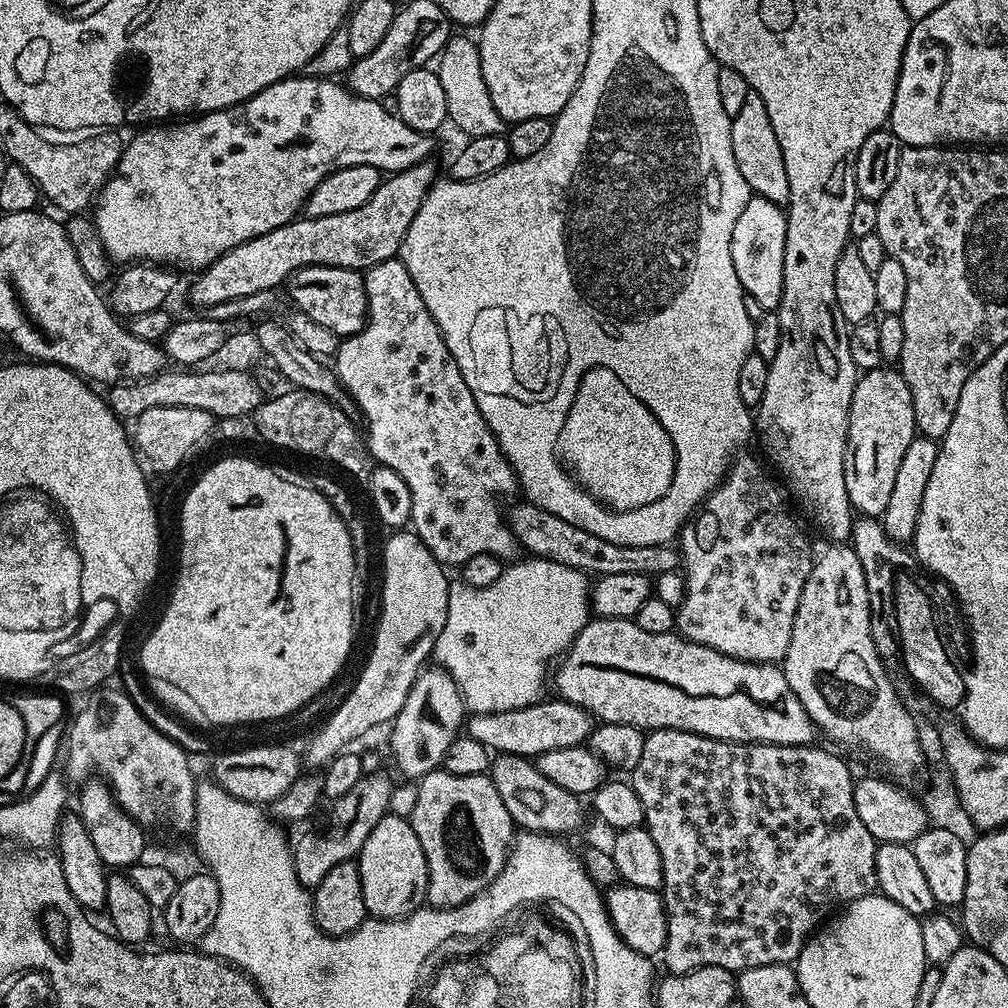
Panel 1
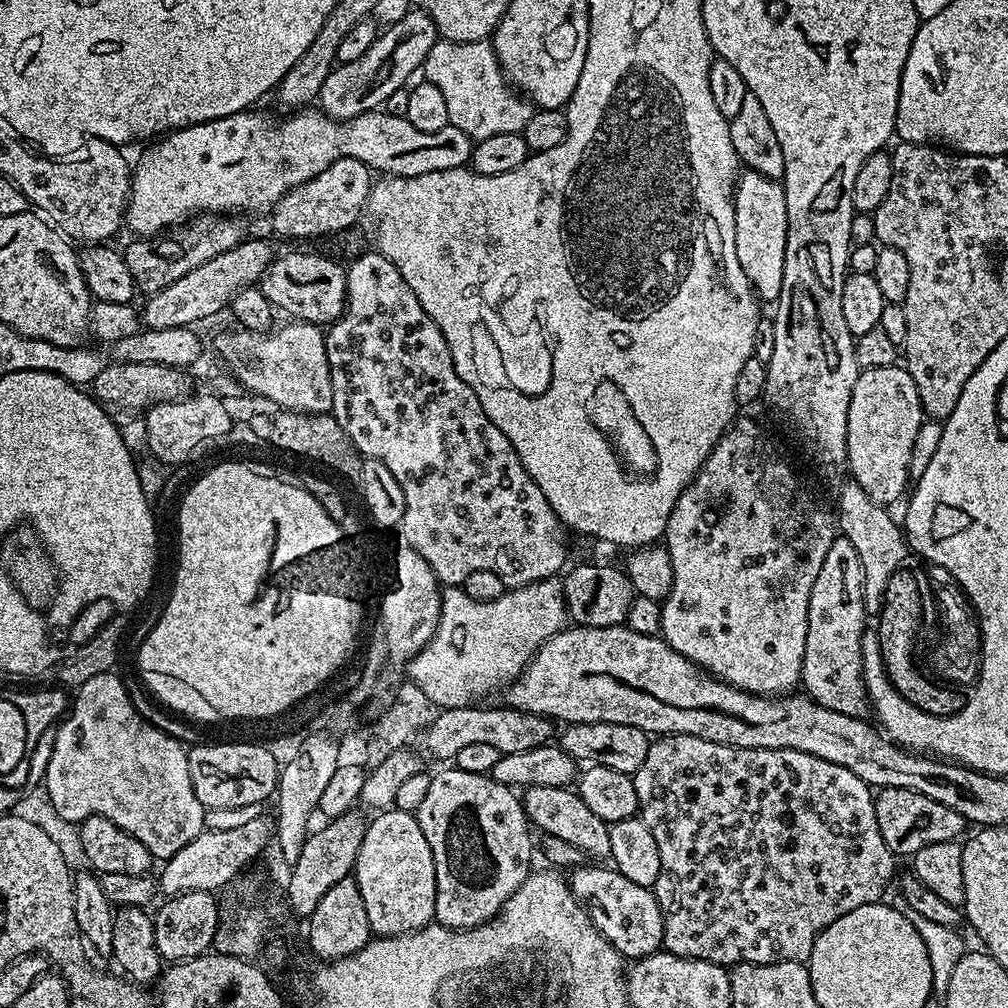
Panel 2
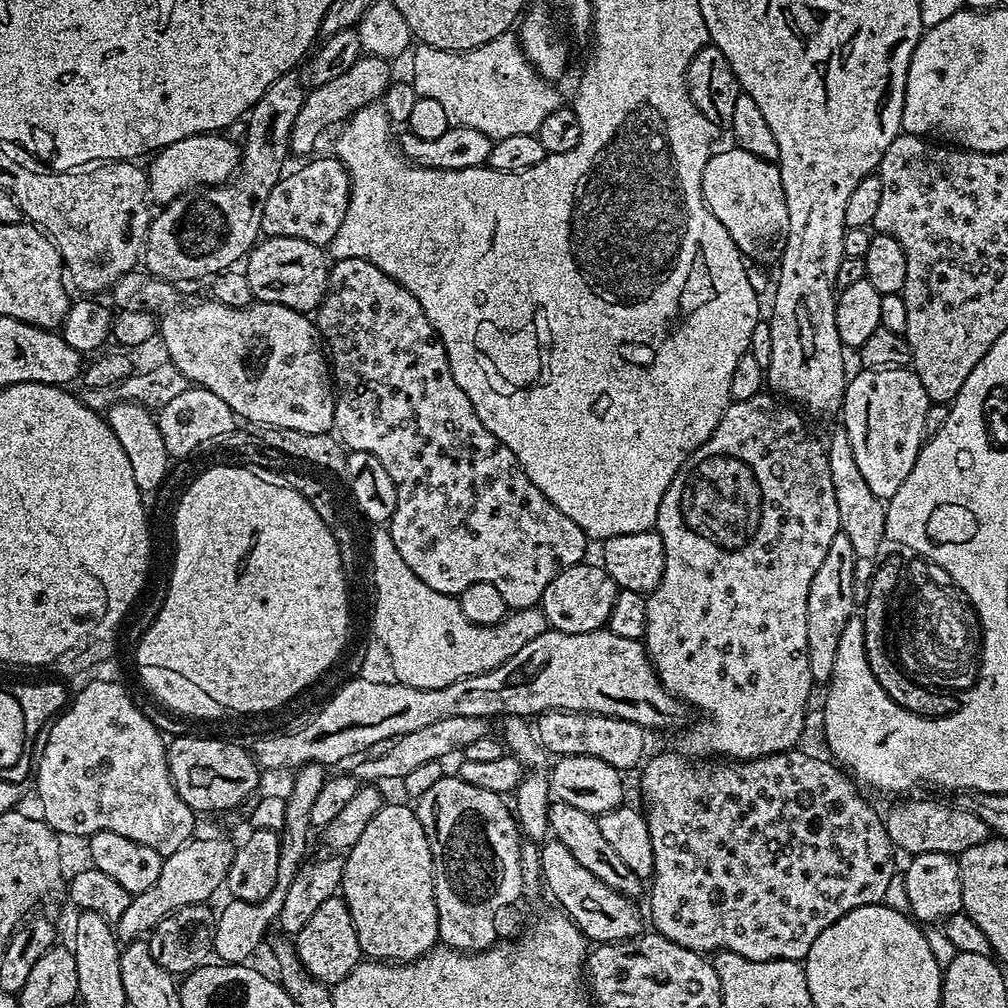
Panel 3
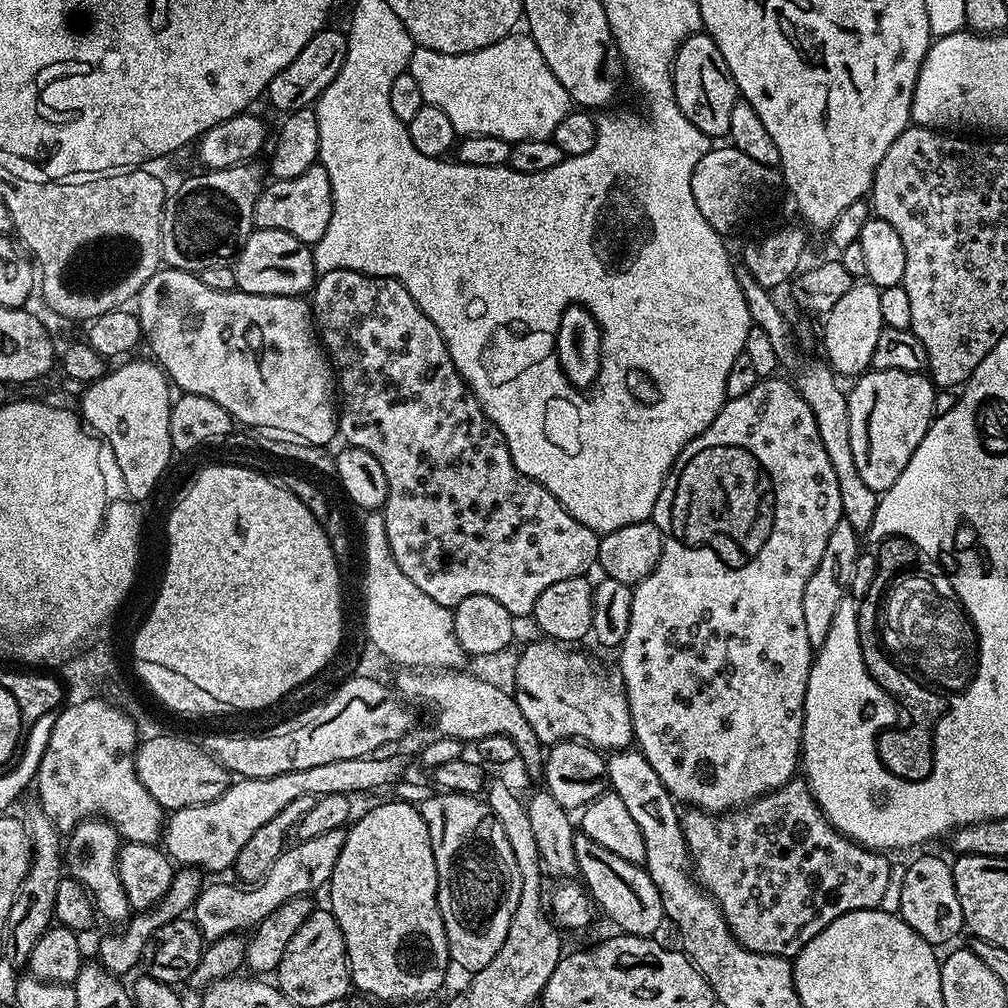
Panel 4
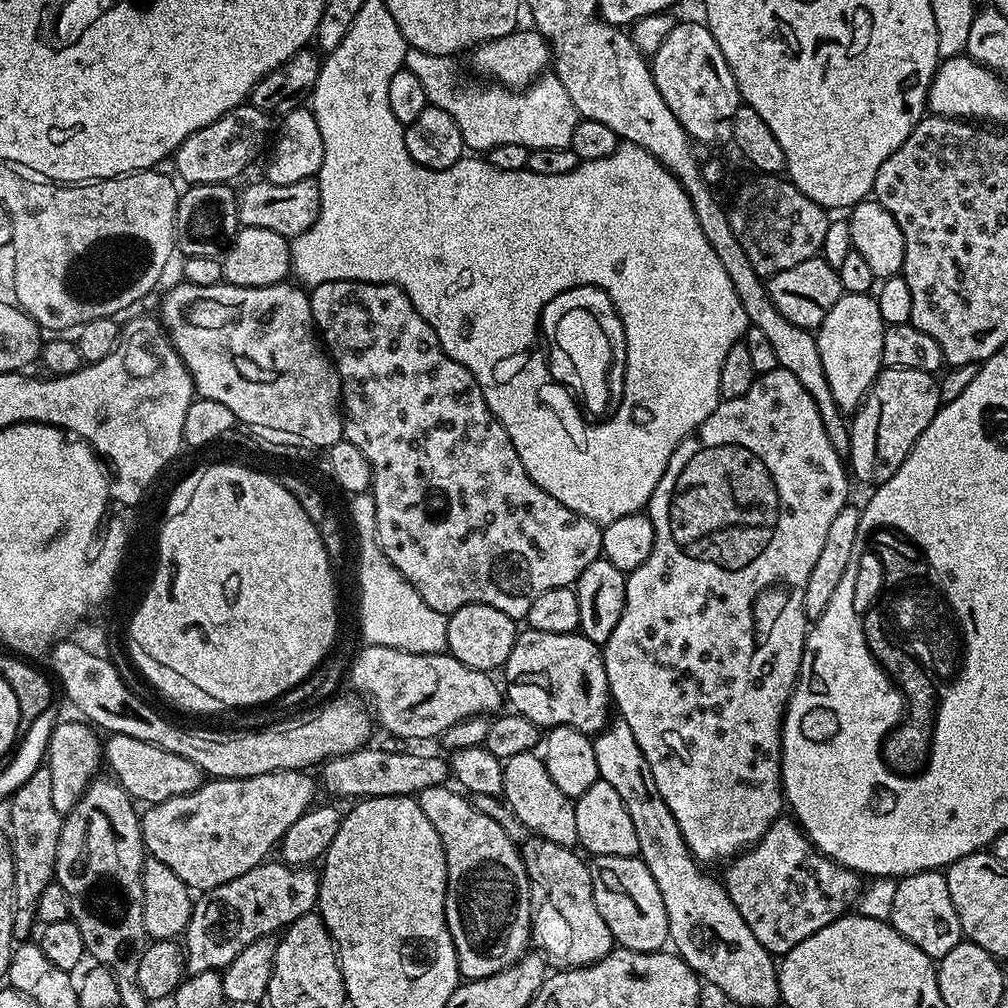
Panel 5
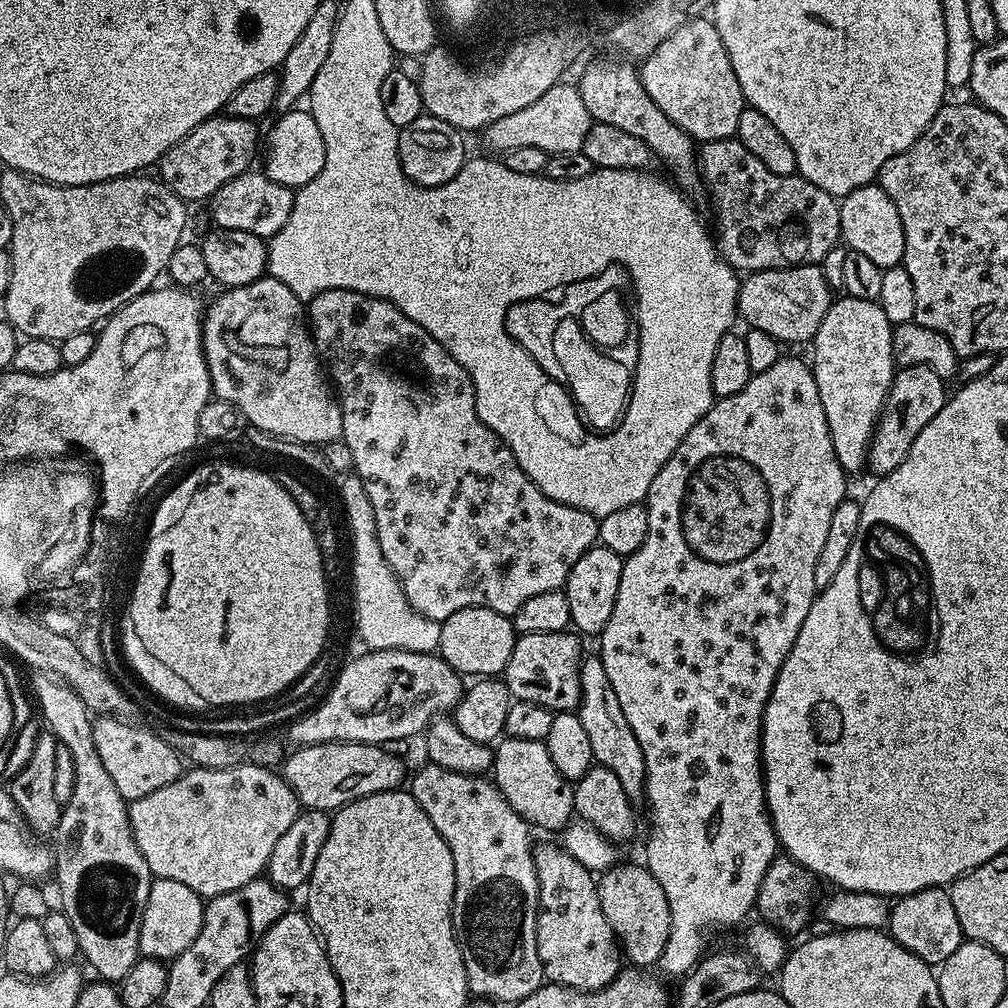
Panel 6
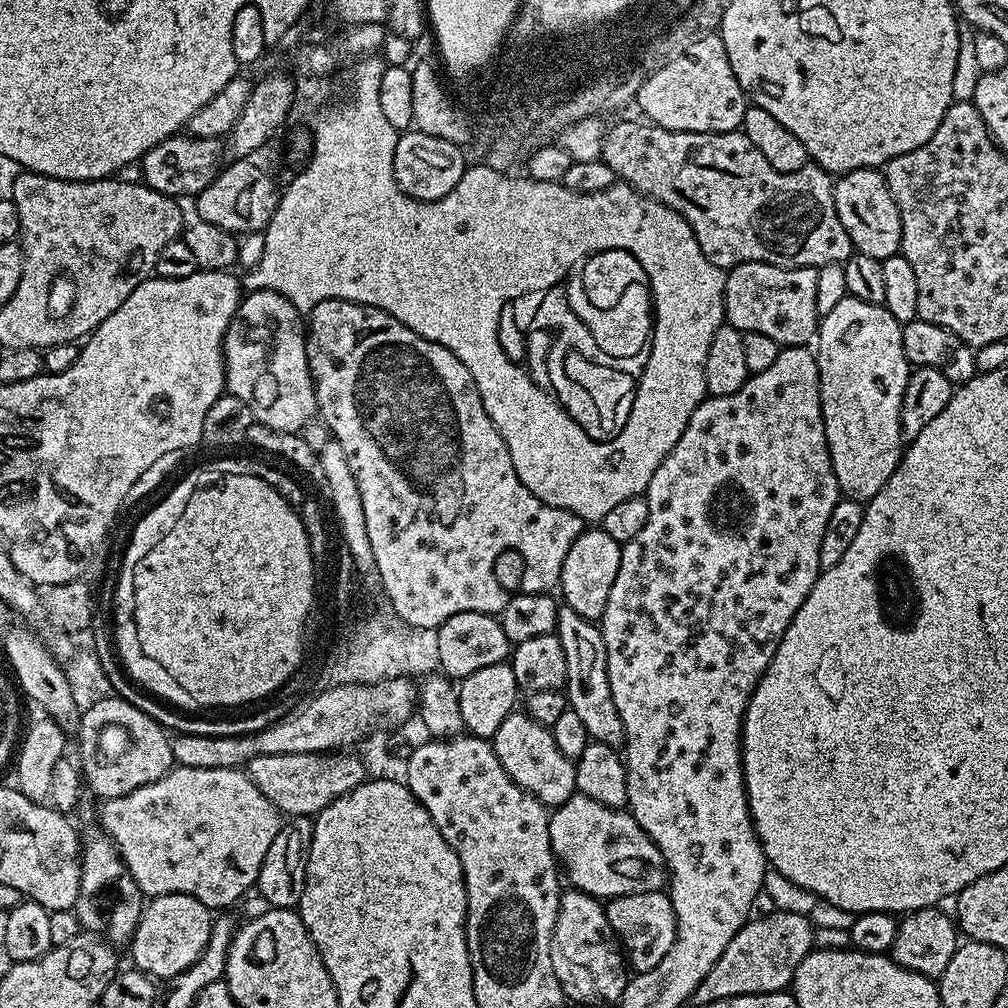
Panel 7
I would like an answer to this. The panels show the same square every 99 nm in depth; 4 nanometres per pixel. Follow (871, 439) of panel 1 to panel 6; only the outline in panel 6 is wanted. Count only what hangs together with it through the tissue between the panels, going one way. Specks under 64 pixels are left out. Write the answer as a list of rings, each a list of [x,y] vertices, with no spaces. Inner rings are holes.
[[[926,366],[900,368],[893,375],[892,385],[884,400],[884,409],[880,411],[880,421],[876,423],[872,440],[868,444],[866,468],[873,472],[873,477],[888,476],[898,470],[898,466],[902,466],[910,446],[914,446],[914,438],[918,438],[918,434],[922,434],[925,426],[936,417],[938,410],[942,410],[946,399],[944,388],[946,381],[938,378],[938,374]]]

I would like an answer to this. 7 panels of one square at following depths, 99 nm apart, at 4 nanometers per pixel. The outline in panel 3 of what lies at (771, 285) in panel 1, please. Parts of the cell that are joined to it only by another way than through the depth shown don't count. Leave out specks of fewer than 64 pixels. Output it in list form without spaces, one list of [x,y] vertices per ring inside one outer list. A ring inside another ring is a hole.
[[[730,146],[728,150],[715,151],[707,160],[702,174],[703,198],[708,208],[734,238],[735,246],[741,255],[754,259],[762,266],[775,263],[784,253],[785,242],[789,234],[789,211],[786,205],[785,190],[782,188],[779,165],[773,161],[758,158],[741,148]]]

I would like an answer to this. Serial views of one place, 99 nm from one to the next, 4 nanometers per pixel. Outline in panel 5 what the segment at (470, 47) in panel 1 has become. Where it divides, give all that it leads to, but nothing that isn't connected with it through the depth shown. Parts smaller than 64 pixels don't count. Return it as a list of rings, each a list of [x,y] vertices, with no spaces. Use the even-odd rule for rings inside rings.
[[[409,48],[407,54],[404,55],[404,67],[410,70],[410,74],[415,74],[418,77],[418,82],[422,82],[422,90],[426,90],[426,98],[429,105],[433,108],[441,108],[446,110],[446,114],[450,114],[450,118],[454,118],[454,122],[458,122],[458,130],[462,134],[462,142],[465,149],[474,151],[476,154],[487,154],[492,148],[498,146],[526,146],[527,148],[567,148],[571,145],[574,138],[574,126],[579,122],[582,117],[577,112],[574,102],[570,102],[570,94],[566,94],[566,86],[562,86],[562,82],[555,76],[555,74],[541,74],[523,90],[513,90],[511,88],[505,88],[503,84],[495,82],[480,82],[484,84],[462,84],[460,82],[460,72],[456,69],[457,61],[450,56],[439,56],[438,54],[426,54],[422,50],[417,48]]]

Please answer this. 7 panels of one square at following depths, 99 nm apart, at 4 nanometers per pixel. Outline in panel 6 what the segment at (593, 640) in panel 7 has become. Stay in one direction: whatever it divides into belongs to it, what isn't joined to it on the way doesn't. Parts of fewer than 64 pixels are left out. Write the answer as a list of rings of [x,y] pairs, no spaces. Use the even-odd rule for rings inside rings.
[[[585,655],[580,661],[580,707],[578,715],[586,734],[590,734],[590,750],[592,759],[599,767],[614,770],[622,790],[626,790],[628,799],[636,802],[641,799],[646,782],[646,762],[642,754],[642,746],[638,746],[638,738],[634,738],[634,730],[630,730],[630,722],[626,722],[626,714],[622,714],[622,706],[618,706],[618,694],[614,694],[614,686],[610,686],[610,678],[606,675],[606,666],[599,655]]]

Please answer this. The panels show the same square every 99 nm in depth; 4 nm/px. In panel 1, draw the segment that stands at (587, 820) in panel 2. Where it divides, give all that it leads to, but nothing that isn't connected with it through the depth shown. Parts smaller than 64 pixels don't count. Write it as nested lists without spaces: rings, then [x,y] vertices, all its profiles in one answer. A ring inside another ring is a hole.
[[[497,755],[490,765],[490,775],[494,790],[498,790],[506,810],[510,810],[510,818],[517,829],[560,838],[565,835],[563,832],[574,831],[584,820],[581,797],[570,794],[570,790],[562,790],[562,786],[554,786],[531,759]]]

